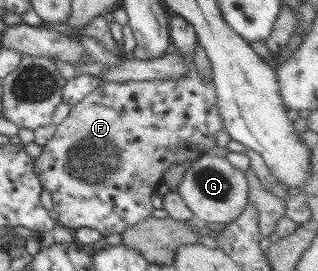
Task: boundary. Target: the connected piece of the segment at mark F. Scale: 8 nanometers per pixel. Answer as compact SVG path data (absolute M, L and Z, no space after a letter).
M193 58L183 59L189 72L181 80L103 83L73 105L69 115L56 126L55 134L34 159L34 171L42 188L49 190L52 196L54 210L60 214L58 225L70 230L93 228L103 237L121 233L152 216L151 196L163 182L163 174L169 166L196 161L204 152L215 148L216 134L224 126L213 81L199 74Z

